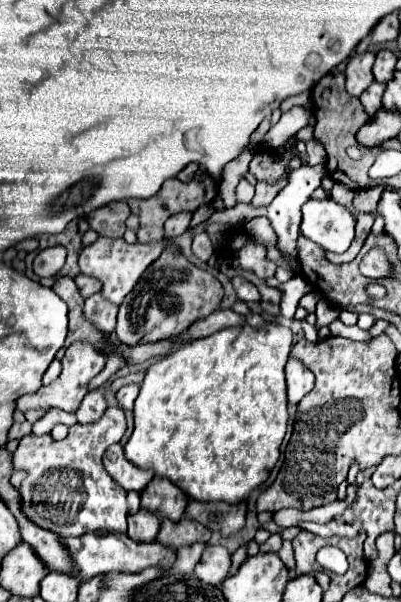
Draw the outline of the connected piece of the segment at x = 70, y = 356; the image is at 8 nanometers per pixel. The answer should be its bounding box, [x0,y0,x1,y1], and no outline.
[17,341,105,413]

